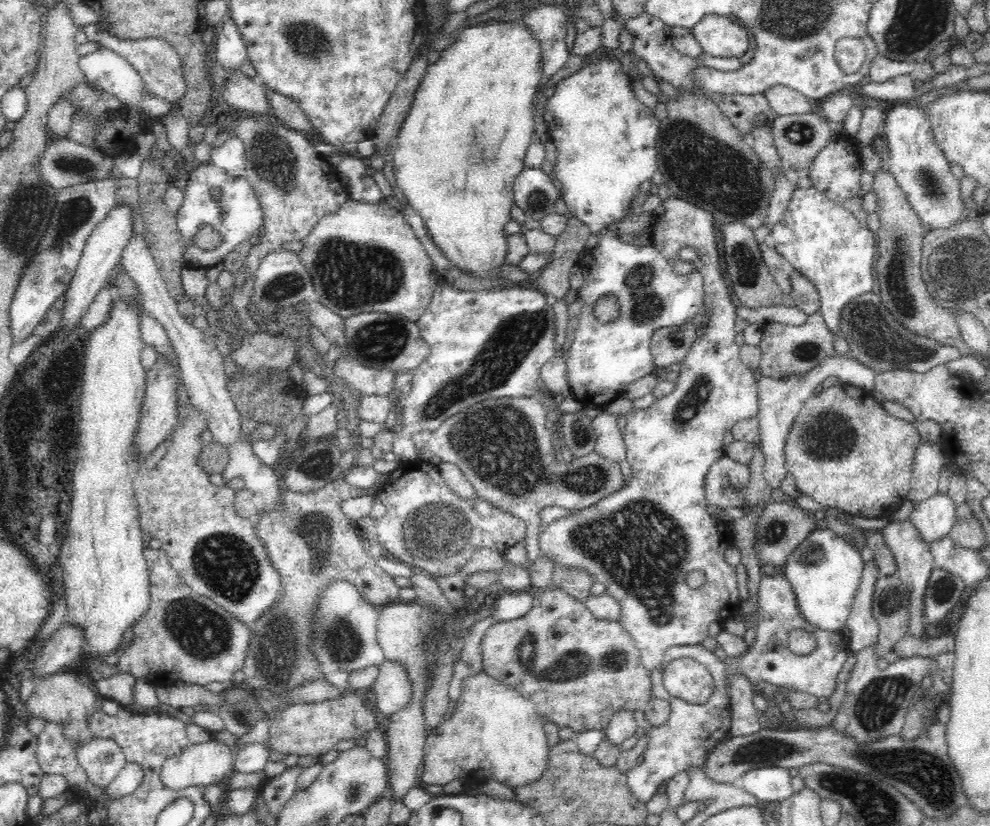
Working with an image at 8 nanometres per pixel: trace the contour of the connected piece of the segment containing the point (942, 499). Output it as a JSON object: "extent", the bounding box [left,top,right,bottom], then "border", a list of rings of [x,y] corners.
{"extent":[907,491,956,546],"border":[[[938,491],[927,501],[914,505],[907,519],[931,546],[931,542],[945,537],[951,531],[956,520],[956,506],[948,493]]]}

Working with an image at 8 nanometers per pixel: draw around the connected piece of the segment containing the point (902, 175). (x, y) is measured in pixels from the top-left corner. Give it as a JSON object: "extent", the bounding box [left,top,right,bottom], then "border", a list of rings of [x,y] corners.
{"extent":[883,104,970,229],"border":[[[896,104],[887,112],[886,124],[883,125],[890,144],[890,172],[894,172],[894,178],[922,220],[922,226],[946,229],[955,222],[968,219],[966,216],[970,214],[960,200],[960,182],[954,173],[950,174],[947,158],[932,132],[932,123],[924,116],[922,109]]]}

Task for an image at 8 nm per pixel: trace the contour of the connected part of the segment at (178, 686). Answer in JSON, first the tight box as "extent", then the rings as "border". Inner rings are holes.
{"extent":[155,683,223,711],"border":[[[176,683],[175,686],[158,686],[155,688],[160,704],[185,711],[196,705],[218,706],[223,703],[222,692],[214,693],[198,684]]]}

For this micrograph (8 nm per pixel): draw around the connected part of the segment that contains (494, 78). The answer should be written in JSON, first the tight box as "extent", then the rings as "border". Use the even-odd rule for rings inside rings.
{"extent":[392,20,543,278],"border":[[[489,20],[487,22],[476,24],[476,26],[465,26],[460,29],[457,39],[446,49],[441,52],[440,58],[428,65],[424,72],[424,78],[420,80],[420,86],[416,90],[412,107],[409,108],[408,114],[405,115],[404,124],[402,124],[397,138],[394,140],[392,147],[393,171],[398,188],[402,190],[407,202],[418,212],[424,222],[428,232],[432,234],[435,244],[450,258],[458,268],[468,270],[470,276],[480,276],[480,278],[494,278],[494,272],[504,264],[504,258],[507,256],[507,235],[505,226],[511,217],[511,208],[513,202],[513,184],[518,174],[524,170],[524,158],[528,152],[528,146],[532,142],[534,134],[534,107],[536,88],[543,83],[542,78],[542,45],[534,37],[534,32],[530,31],[524,23],[501,22],[500,20]]]}

